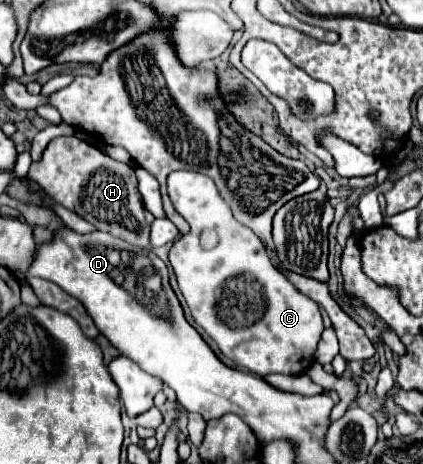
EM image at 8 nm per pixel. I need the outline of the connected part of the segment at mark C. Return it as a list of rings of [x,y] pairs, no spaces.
[[[173,171],[167,177],[167,191],[175,209],[191,225],[191,231],[187,235],[181,235],[179,241],[173,243],[169,263],[173,265],[177,283],[197,325],[207,331],[207,335],[219,345],[223,355],[259,377],[271,373],[305,373],[307,367],[315,363],[317,343],[325,329],[319,305],[303,295],[283,273],[279,273],[271,265],[261,239],[233,217],[231,207],[223,201],[209,175],[197,171]]]

